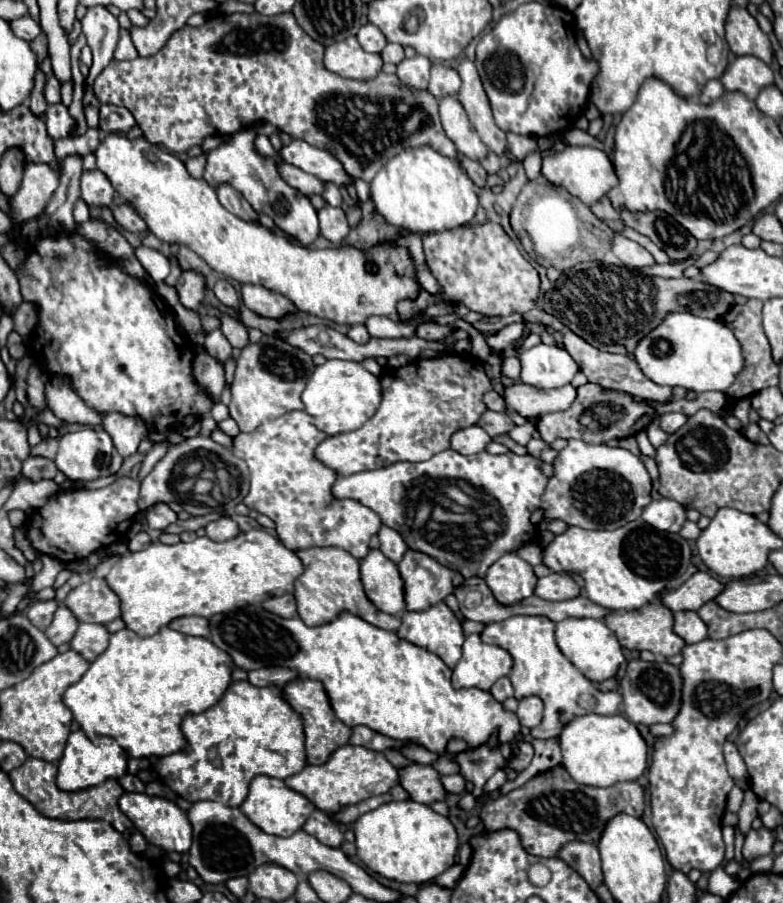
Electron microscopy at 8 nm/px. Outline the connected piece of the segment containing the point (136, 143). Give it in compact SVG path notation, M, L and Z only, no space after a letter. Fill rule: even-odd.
M109 133L99 143L95 157L97 169L109 177L115 191L137 209L149 231L161 241L187 245L215 271L239 283L263 285L277 291L305 313L345 325L365 323L371 315L385 315L399 321L395 305L419 293L415 263L405 247L381 243L367 251L357 251L355 247L309 249L295 245L285 237L273 235L259 223L247 223L229 213L219 203L215 189L203 179L193 179L173 153L153 145L151 157L151 143L145 137L127 139L125 135ZM367 257L379 265L377 273L367 273Z

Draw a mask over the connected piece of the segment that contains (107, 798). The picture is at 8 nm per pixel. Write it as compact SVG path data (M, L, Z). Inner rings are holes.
M29 757L21 767L13 769L9 773L15 791L19 795L23 795L45 817L51 817L51 819L103 819L103 821L111 823L119 833L133 827L133 823L121 813L119 803L117 803L119 797L125 793L123 787L119 785L119 781L109 779L101 785L95 785L95 787L89 787L89 789L83 789L77 793L67 793L55 785L55 775L57 775L55 763L35 759L35 757Z

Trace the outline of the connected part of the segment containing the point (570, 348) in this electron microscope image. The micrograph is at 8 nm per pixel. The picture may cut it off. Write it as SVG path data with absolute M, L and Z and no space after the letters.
M563 329L563 345L567 349L567 353L577 361L579 369L583 371L583 375L591 381L597 383L605 389L615 389L615 391L625 391L629 395L639 395L643 399L653 399L659 403L673 403L668 401L667 397L671 395L671 387L665 385L655 385L653 381L649 381L637 365L633 355L615 355L615 353L605 353L595 349L593 345L589 345L587 341L583 341L579 335L571 333L571 329Z

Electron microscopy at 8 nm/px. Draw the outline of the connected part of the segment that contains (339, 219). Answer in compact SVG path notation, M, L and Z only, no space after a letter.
M325 205L319 211L319 227L321 227L321 235L331 243L341 243L349 233L349 223L341 207Z

